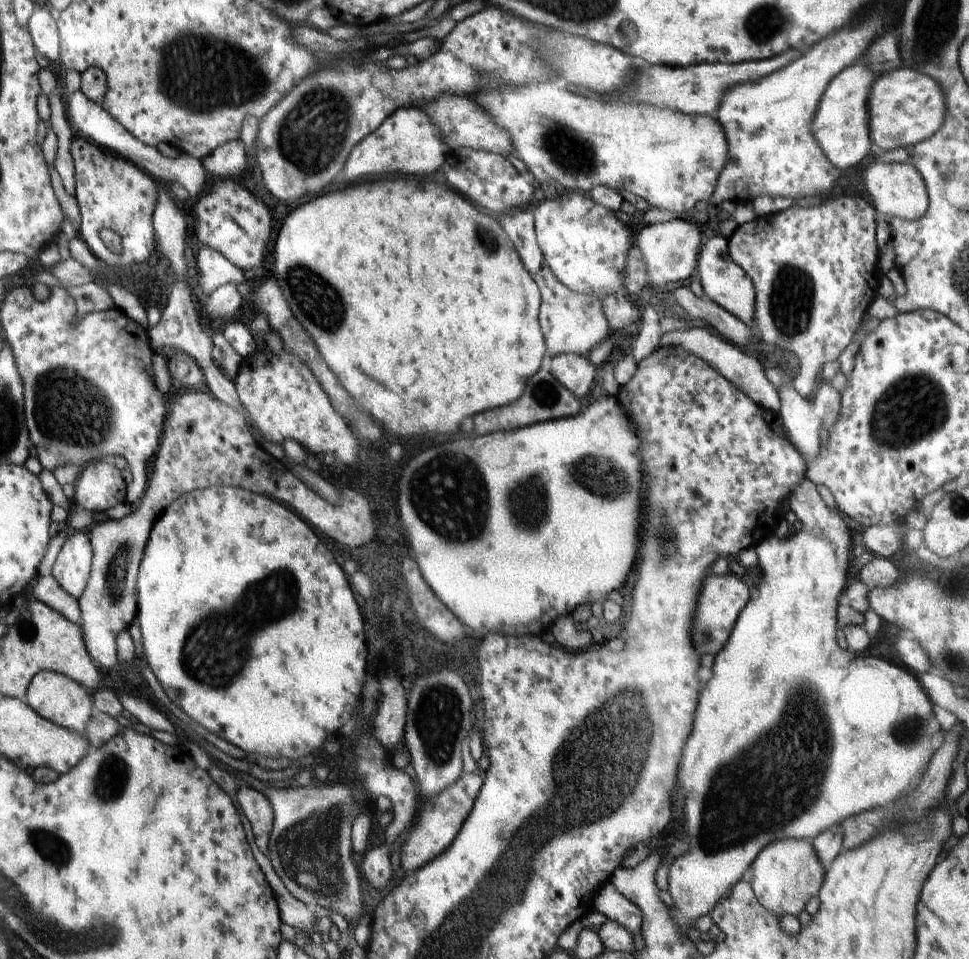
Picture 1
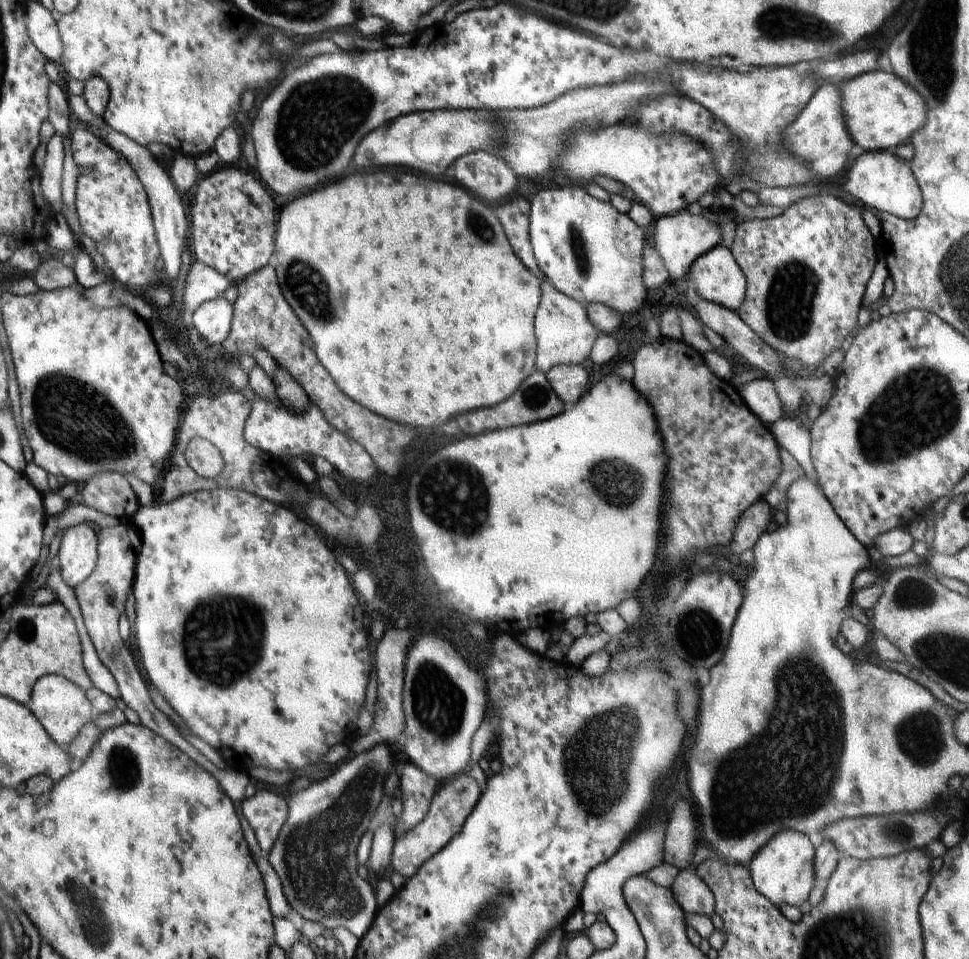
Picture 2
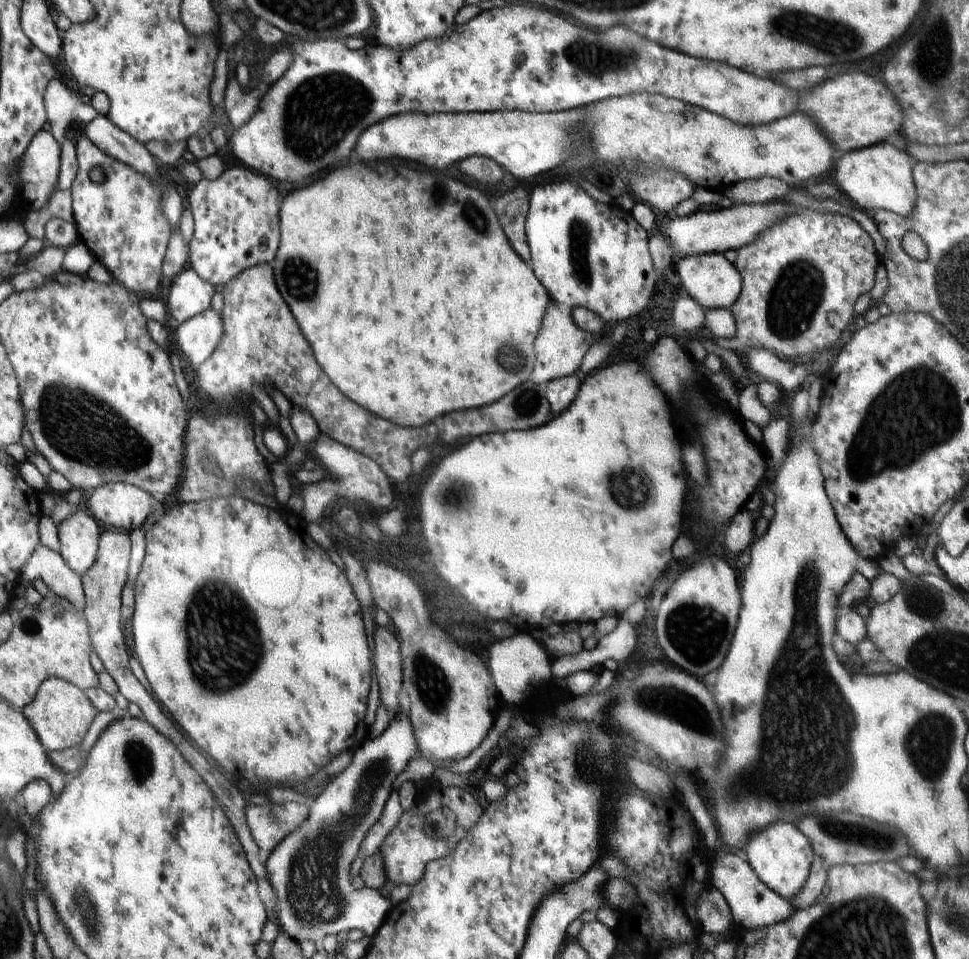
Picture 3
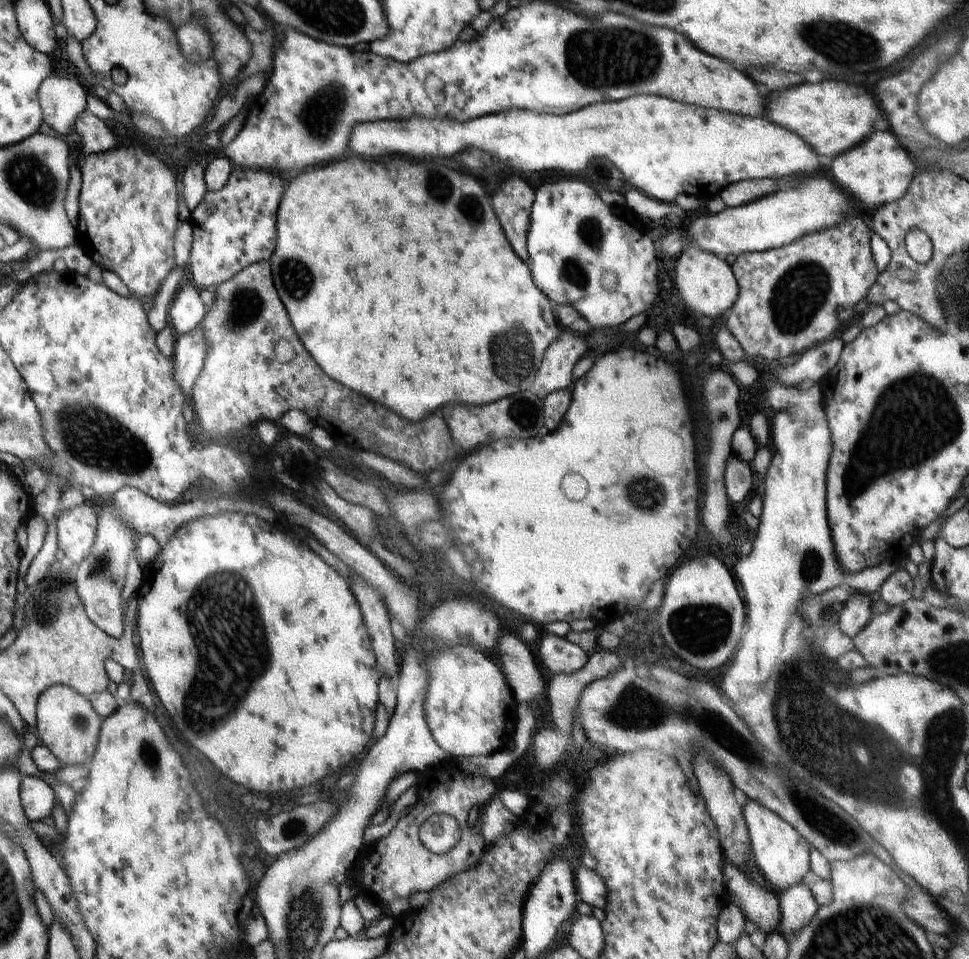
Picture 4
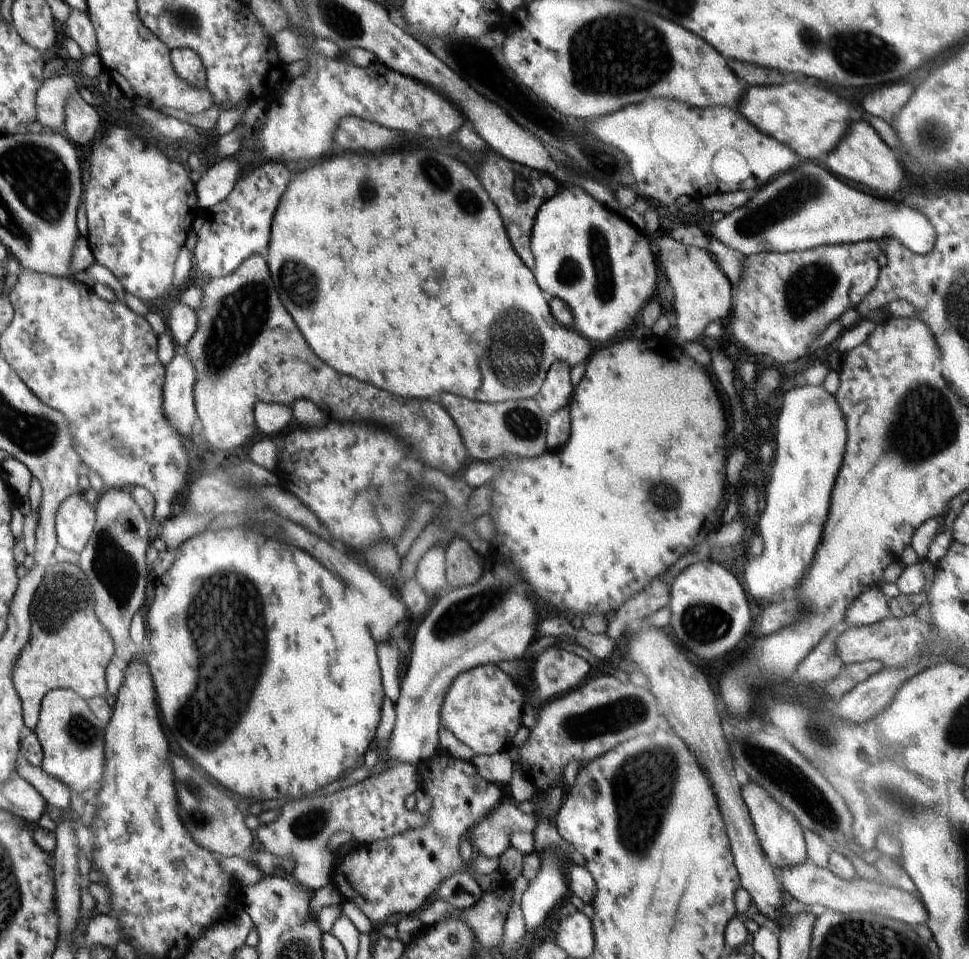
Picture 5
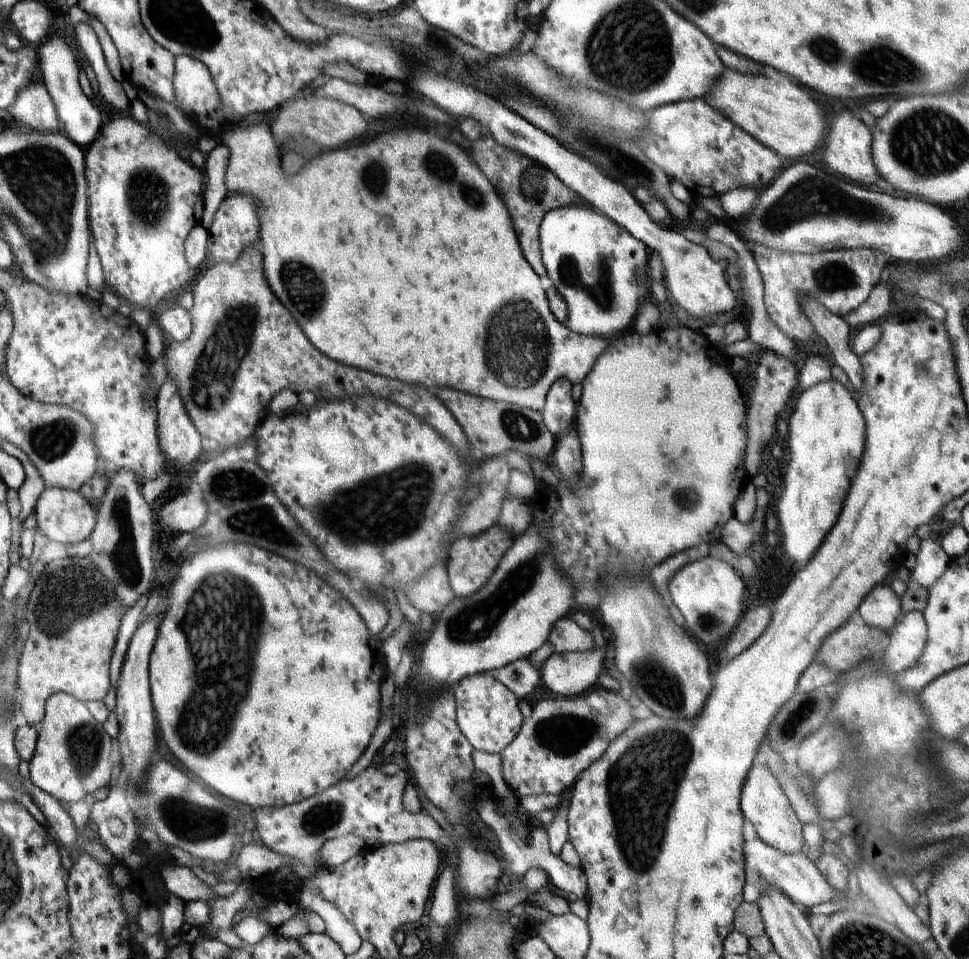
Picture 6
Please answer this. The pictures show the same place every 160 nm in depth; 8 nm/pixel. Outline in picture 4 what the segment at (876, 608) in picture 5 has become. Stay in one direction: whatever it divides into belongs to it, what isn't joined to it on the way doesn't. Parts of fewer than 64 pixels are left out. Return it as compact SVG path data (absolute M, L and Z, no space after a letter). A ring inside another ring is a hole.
M848 590L849 597L843 609L839 612L838 626L840 630L852 638L858 634L870 621L873 614L869 595L855 590Z

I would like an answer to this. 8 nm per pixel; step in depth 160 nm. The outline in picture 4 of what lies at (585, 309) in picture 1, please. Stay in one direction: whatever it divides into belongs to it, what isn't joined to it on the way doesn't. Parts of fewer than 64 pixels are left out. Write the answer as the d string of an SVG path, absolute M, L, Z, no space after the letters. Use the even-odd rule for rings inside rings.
M562 328L561 337L547 347L530 390L542 400L557 390L571 390L574 365L586 354L586 348L580 336Z

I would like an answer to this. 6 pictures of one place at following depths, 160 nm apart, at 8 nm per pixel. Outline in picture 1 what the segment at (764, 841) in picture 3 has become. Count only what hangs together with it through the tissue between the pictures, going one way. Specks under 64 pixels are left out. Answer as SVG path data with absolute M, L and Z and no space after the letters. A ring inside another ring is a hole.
M783 838L761 849L750 866L750 872L753 876L750 883L752 890L756 895L757 901L763 907L766 907L772 914L775 914L777 918L786 913L797 918L798 912L802 912L809 899L819 894L824 880L825 868L820 864L815 848L810 841L797 838Z

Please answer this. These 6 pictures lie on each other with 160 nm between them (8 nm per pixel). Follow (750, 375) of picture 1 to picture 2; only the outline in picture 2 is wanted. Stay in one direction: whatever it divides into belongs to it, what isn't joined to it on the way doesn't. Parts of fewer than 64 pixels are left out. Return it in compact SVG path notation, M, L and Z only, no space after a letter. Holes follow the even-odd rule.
M771 378L744 384L740 394L746 406L764 424L775 423L778 419L784 418L783 404Z

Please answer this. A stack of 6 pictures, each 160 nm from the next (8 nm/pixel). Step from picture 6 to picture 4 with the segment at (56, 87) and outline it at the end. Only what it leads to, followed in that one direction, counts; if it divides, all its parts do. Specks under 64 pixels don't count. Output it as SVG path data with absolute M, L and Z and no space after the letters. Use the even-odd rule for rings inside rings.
M89 110L76 118L72 130L76 130L76 134L82 139L83 151L86 152L86 155L123 146L105 125L105 121L92 115Z

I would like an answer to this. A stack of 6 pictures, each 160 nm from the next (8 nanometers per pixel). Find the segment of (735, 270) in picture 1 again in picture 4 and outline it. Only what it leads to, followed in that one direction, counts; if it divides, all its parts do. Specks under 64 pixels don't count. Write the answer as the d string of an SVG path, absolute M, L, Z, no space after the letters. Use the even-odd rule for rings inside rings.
M687 244L676 257L674 268L675 284L690 314L689 322L694 323L696 316L710 316L712 319L723 316L736 302L739 286L731 266L715 254L707 253L696 244Z

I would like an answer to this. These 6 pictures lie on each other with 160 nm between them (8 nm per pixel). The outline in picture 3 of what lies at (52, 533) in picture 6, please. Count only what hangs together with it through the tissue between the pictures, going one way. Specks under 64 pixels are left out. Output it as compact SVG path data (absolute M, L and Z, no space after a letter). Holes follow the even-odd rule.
M84 507L76 508L76 512L57 524L59 553L79 575L96 562L103 529L103 525Z

